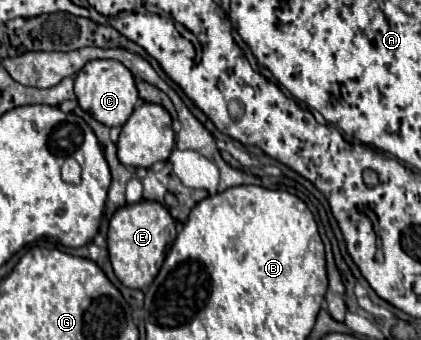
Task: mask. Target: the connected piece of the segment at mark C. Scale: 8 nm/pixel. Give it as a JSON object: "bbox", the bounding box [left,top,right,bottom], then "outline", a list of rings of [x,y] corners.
{"bbox":[74,60,140,126],"outline":[[[90,60],[74,80],[74,94],[80,108],[106,126],[122,126],[140,100],[132,72],[118,60]]]}

